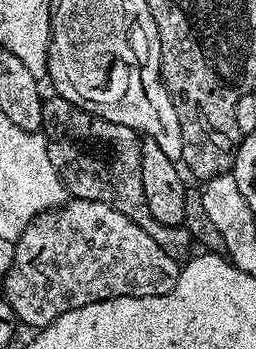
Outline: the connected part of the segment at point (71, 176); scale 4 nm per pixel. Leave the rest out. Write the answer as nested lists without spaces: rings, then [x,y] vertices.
[[[51,95],[43,102],[41,135],[47,140],[49,159],[72,198],[109,203],[109,207],[121,211],[121,215],[129,215],[137,227],[157,239],[161,251],[174,261],[183,263],[192,256],[191,233],[187,227],[157,223],[149,211],[149,203],[145,203],[141,179],[143,141],[132,126],[113,123],[106,117],[94,117],[63,97]]]

